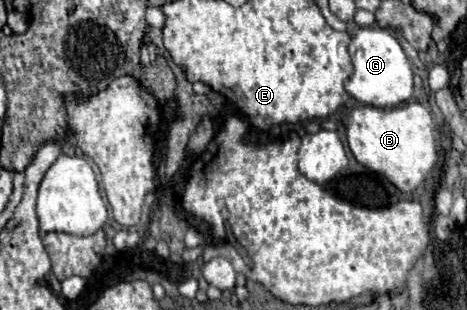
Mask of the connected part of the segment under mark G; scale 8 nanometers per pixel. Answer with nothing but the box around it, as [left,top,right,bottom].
[344,27,412,107]

